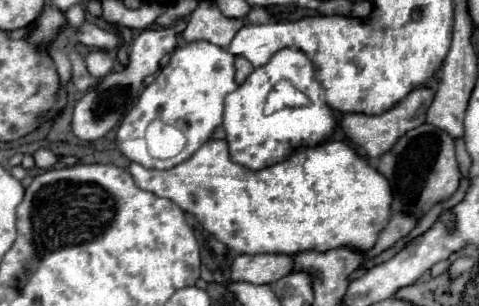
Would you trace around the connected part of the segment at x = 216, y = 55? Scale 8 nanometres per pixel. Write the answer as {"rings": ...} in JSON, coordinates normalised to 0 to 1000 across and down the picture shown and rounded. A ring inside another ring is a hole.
{"rings":[[[426,131],[397,137],[397,144],[363,163],[351,216],[342,216],[334,229],[334,242],[326,248],[326,261],[305,281],[288,340],[255,392],[255,405],[246,418],[246,444],[242,444],[251,497],[276,529],[288,529],[305,549],[334,549],[334,556],[363,549],[367,536],[397,516],[426,464],[434,464],[443,451],[447,425],[463,405],[468,320],[472,320],[472,307],[480,307],[497,288],[497,275],[489,261],[489,235],[493,235],[489,190],[493,183],[480,176],[476,163],[468,163],[443,137],[426,137]],[[326,386],[338,386],[347,405],[359,405],[367,418],[380,418],[380,431],[388,438],[392,464],[388,464],[384,490],[372,503],[372,516],[363,510],[355,523],[326,523],[309,503],[305,464],[301,464],[301,431],[305,431],[305,412]]]}

